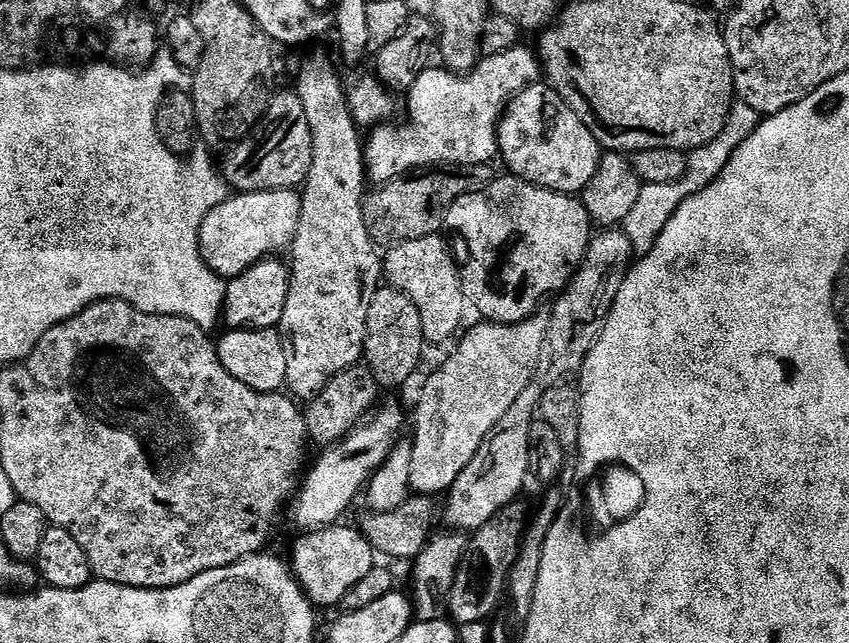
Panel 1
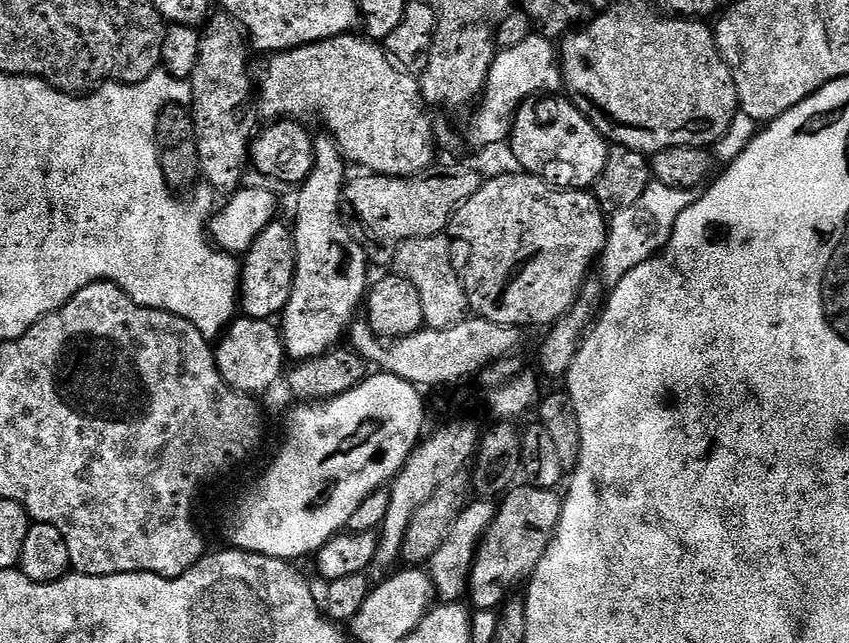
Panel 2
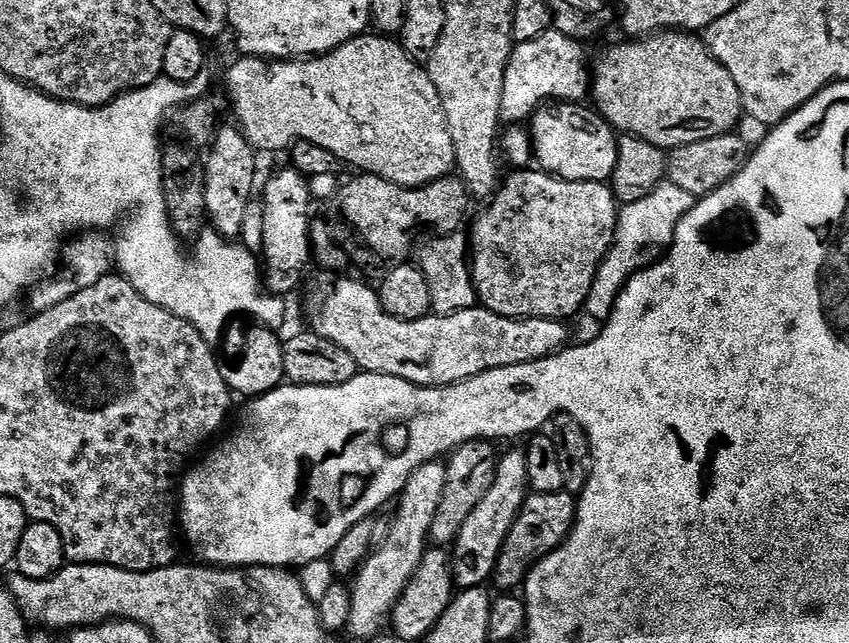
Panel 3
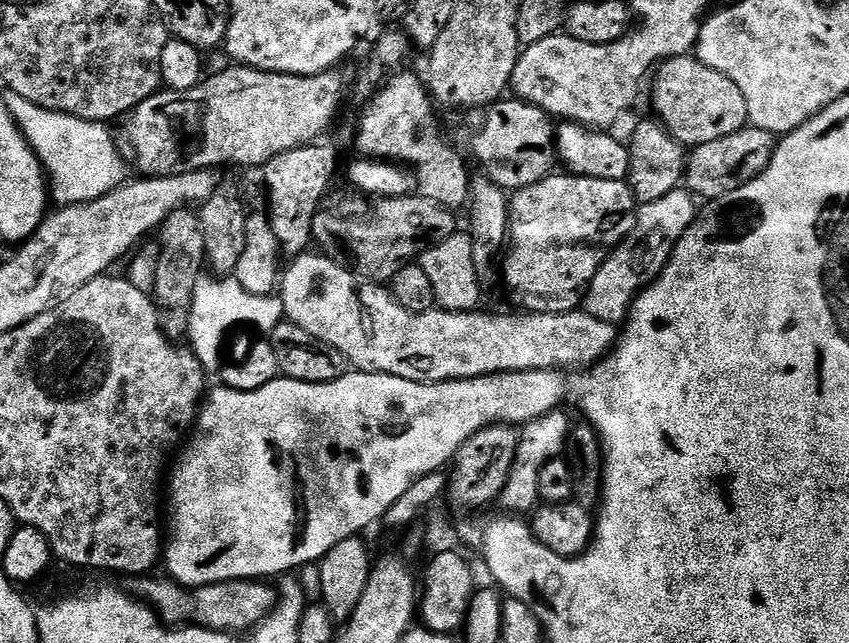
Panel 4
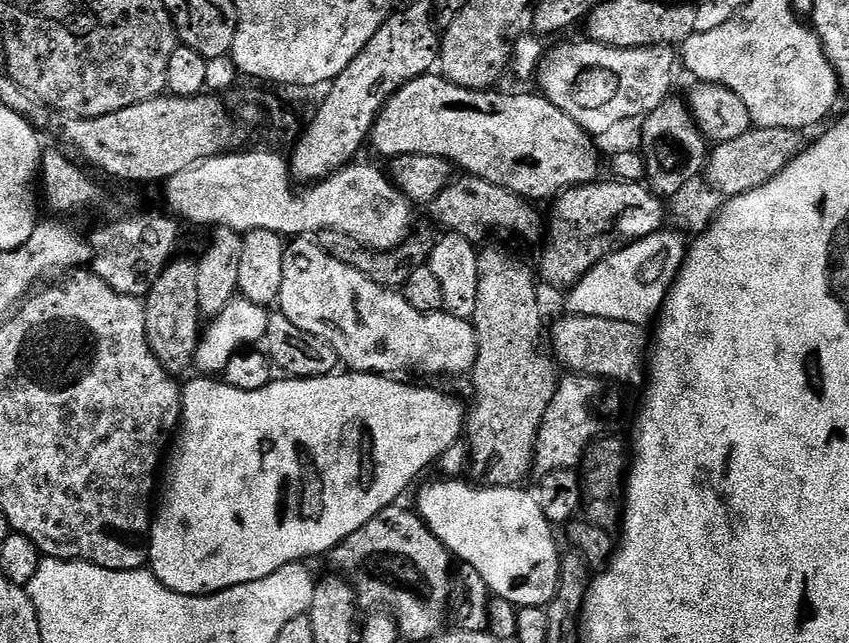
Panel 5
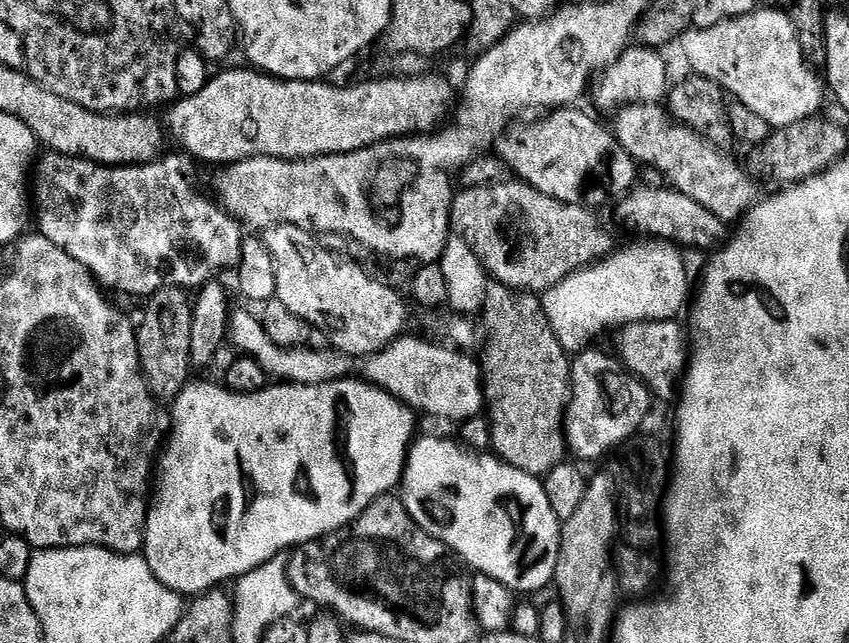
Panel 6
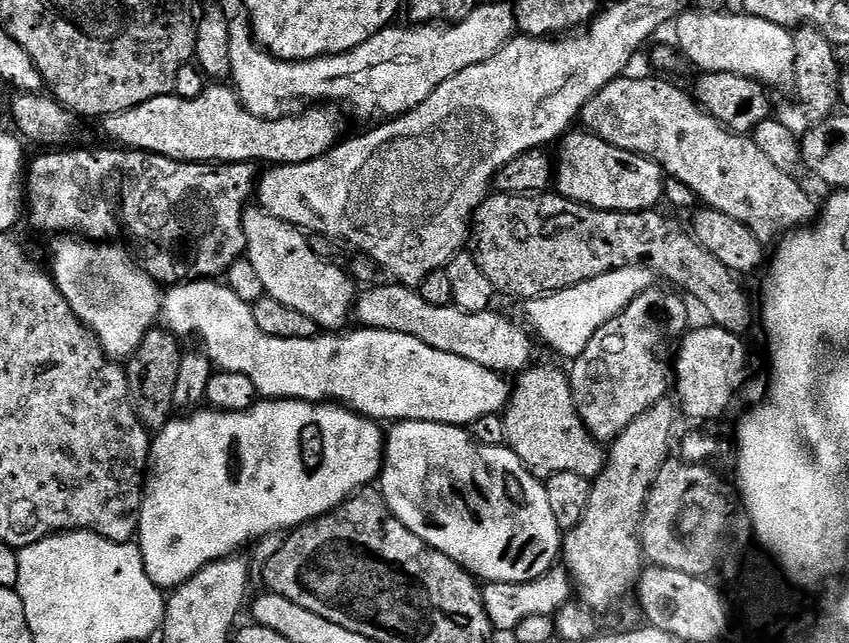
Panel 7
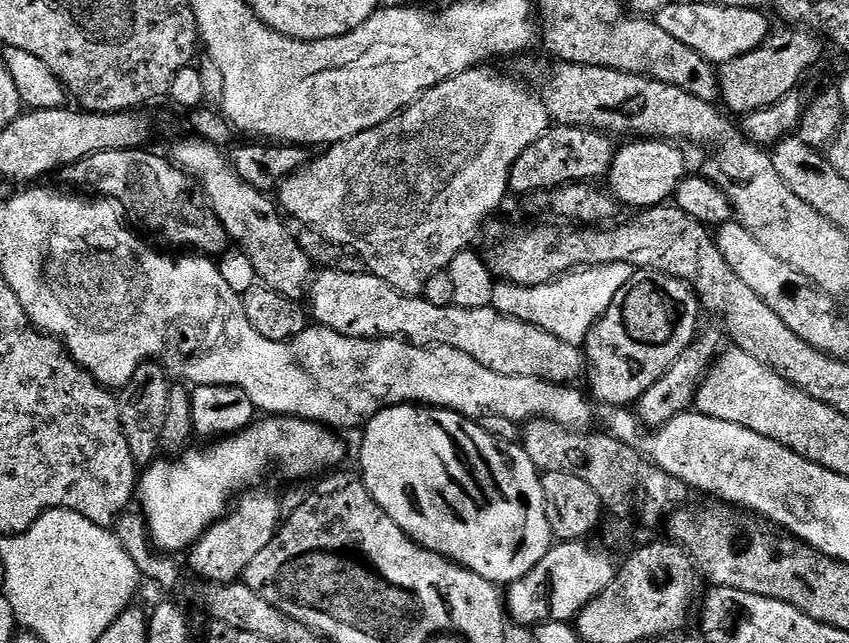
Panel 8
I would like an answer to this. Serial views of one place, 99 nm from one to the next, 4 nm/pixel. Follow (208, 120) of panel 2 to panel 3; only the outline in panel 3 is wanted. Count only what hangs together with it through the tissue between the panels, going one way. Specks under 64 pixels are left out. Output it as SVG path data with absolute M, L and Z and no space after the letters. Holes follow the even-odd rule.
M221 127L213 136L206 155L208 160L203 161L204 177L206 178L206 210L207 223L211 231L225 238L239 237L242 222L246 220L246 210L253 203L252 191L257 191L256 159L258 153L252 148L239 127ZM233 236L233 237L232 237Z

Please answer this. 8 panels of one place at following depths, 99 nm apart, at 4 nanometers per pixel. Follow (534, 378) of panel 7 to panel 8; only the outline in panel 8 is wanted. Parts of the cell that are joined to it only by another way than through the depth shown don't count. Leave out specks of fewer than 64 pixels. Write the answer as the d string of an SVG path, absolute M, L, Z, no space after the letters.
M553 420L527 421L522 428L522 447L541 473L578 474L598 494L609 513L628 514L635 510L646 527L663 525L677 508L689 503L690 489L678 478L649 462L631 444L623 444L607 431L567 428Z

